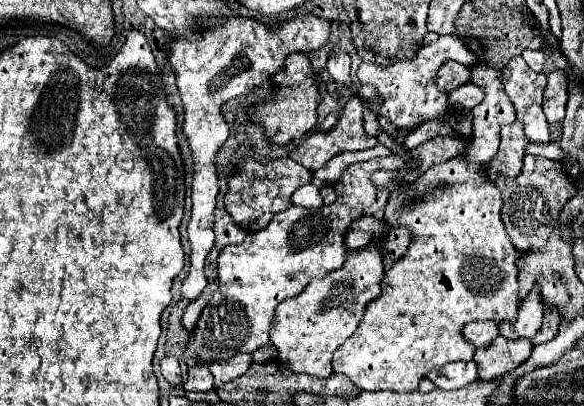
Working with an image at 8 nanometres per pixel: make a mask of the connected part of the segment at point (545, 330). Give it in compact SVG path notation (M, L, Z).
M553 307L545 309L543 325L541 325L539 333L531 339L531 341L533 341L533 345L539 345L539 343L545 343L545 341L551 341L551 339L557 335L559 321L561 321L561 315L559 315L559 311L557 311L557 309L553 309Z

